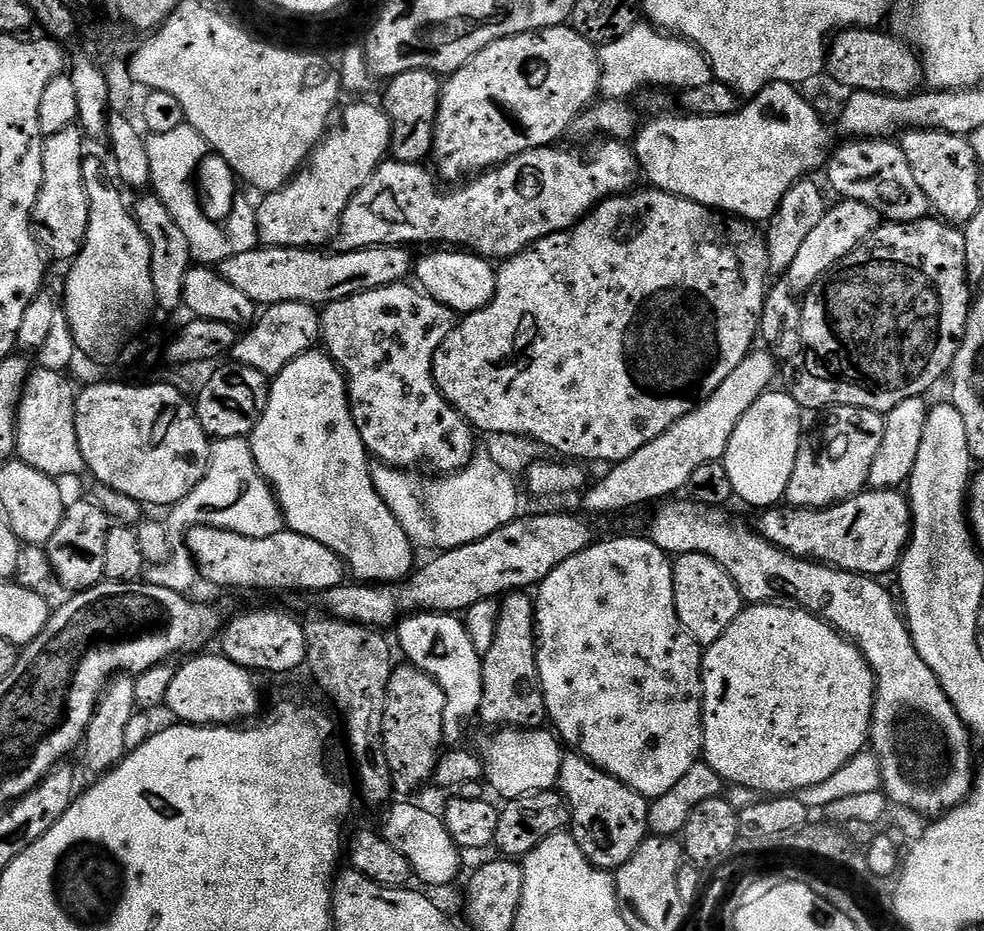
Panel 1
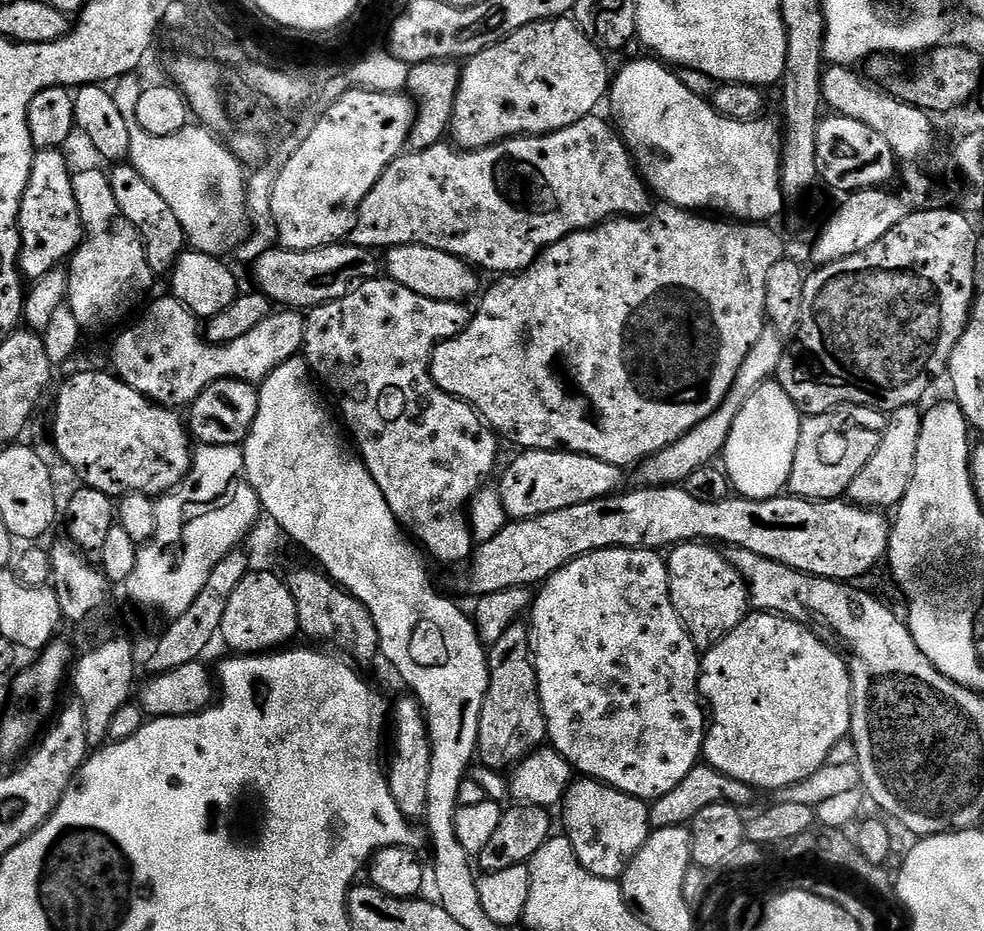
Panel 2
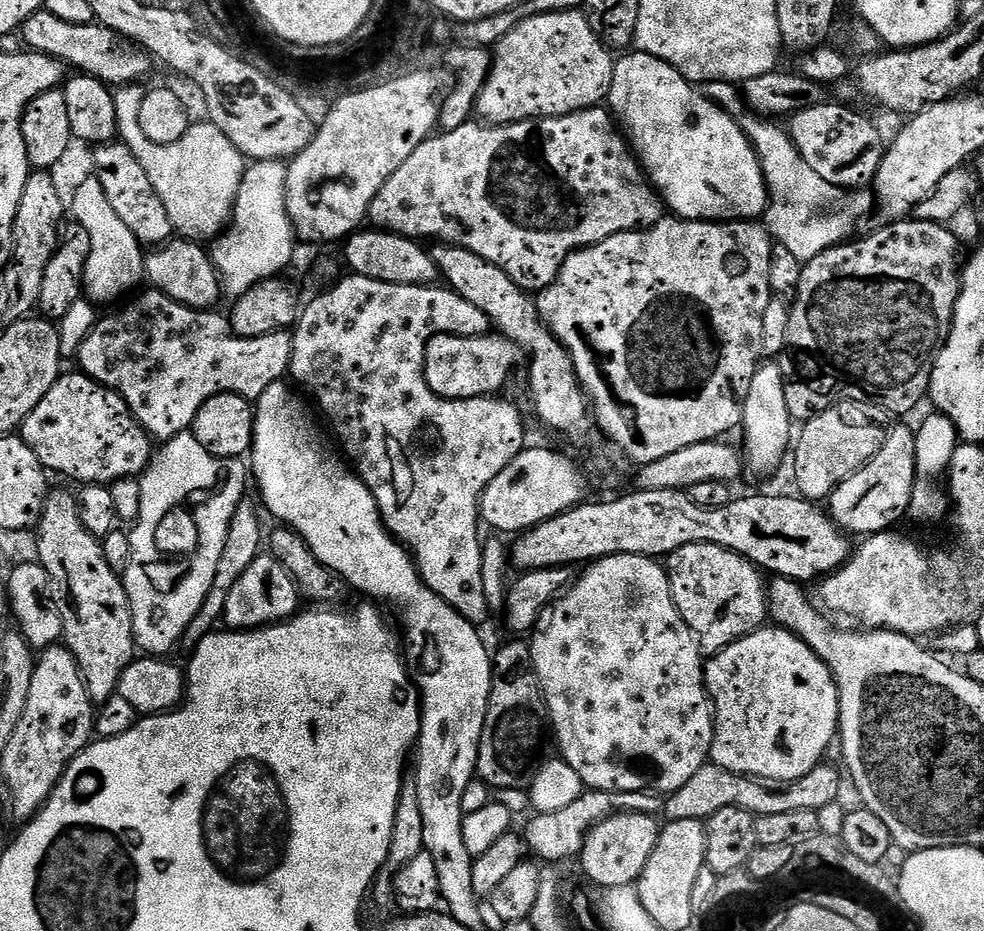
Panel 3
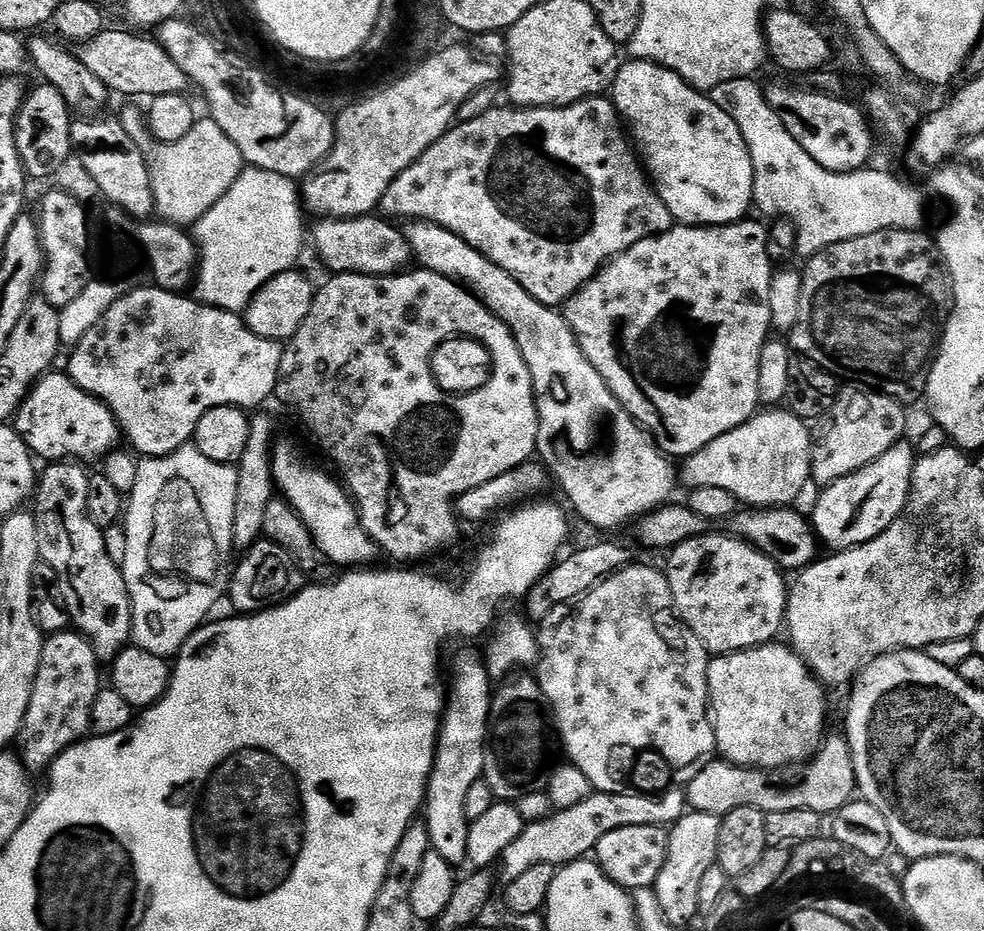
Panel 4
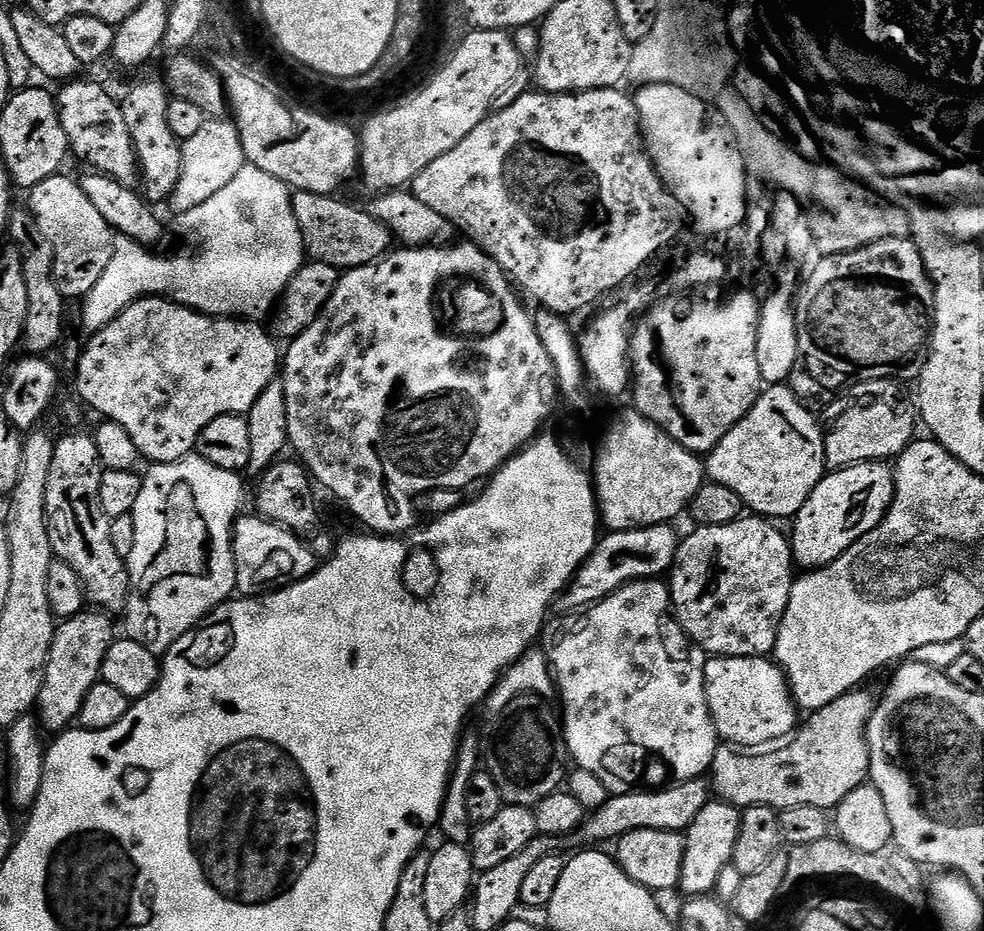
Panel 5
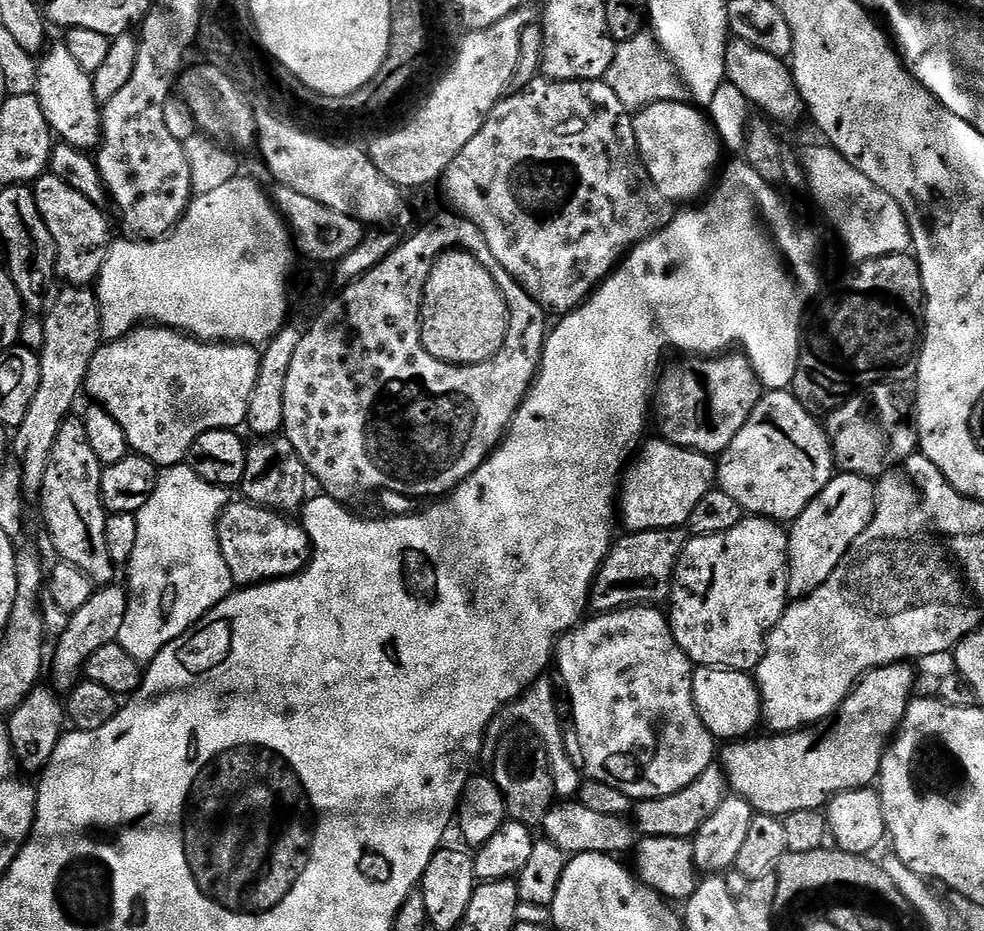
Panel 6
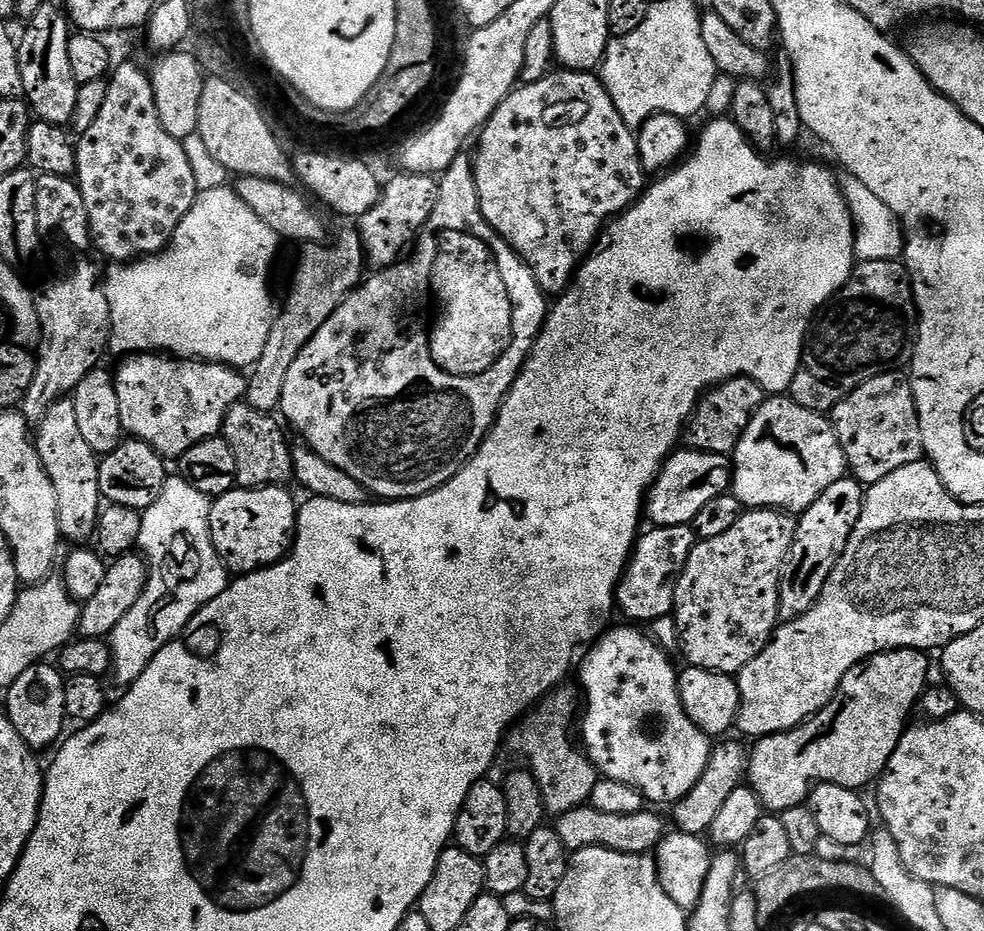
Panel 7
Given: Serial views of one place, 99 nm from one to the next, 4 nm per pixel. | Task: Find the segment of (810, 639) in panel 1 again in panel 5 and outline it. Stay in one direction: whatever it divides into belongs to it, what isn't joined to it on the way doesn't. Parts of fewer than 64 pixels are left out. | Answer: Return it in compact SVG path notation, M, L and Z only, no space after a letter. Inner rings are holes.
M762 656L709 659L704 665L704 685L717 737L737 749L760 750L791 737L797 731L796 703L787 690L783 673L771 659Z

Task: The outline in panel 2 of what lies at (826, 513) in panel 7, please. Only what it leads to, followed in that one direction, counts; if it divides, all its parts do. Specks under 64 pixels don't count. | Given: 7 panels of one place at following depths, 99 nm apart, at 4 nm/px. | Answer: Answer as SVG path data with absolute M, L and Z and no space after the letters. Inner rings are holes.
M915 404L887 413L882 429L884 437L878 450L874 450L874 458L870 458L862 474L850 482L846 496L851 503L873 510L895 509L906 494L906 486L910 486L910 478L914 474L914 458L918 458L918 438L922 434L923 417L923 411Z

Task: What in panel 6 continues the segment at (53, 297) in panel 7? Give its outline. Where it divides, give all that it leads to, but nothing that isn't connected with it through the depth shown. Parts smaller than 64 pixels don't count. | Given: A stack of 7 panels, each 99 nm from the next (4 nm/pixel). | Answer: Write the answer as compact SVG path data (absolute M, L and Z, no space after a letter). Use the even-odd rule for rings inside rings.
M64 286L61 289L52 309L50 304L42 316L45 344L38 351L38 391L34 393L34 402L30 402L30 410L26 410L26 418L22 418L22 426L14 430L10 440L11 451L20 455L18 467L24 480L24 491L29 497L41 495L46 466L50 466L50 454L58 438L58 429L64 420L73 415L75 408L72 407L84 392L84 379L90 370L90 362L102 343L100 304L96 300L95 291L88 286Z

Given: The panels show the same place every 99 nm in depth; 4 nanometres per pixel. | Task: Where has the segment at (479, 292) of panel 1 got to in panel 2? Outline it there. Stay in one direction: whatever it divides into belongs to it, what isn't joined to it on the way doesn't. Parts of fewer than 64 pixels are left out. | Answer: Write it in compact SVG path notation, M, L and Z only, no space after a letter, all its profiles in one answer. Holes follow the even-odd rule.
M421 244L387 249L382 256L382 268L387 279L406 286L406 290L414 290L414 294L422 294L422 298L431 300L468 302L472 295L477 295L476 287L480 284L479 278L476 277L477 269L473 265L459 260L454 254L446 254L442 250L434 250Z

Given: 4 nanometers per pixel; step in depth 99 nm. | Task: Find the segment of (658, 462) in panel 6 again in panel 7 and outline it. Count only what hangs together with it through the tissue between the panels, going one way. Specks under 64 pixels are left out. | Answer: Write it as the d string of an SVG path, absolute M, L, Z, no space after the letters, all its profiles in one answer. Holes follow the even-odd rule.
M703 450L687 451L673 452L656 483L648 490L646 516L657 528L691 524L706 502L725 495L732 487L732 462L728 456Z

